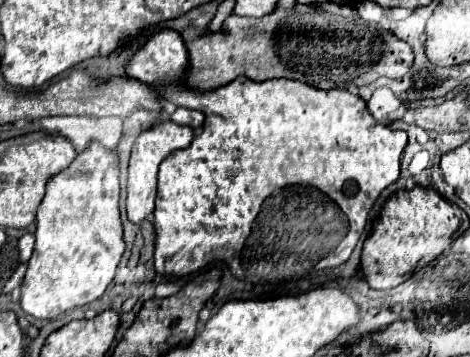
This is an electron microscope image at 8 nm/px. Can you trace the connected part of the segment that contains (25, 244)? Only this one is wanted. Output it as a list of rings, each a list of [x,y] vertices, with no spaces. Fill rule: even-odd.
[[[31,234],[21,236],[17,250],[19,250],[19,262],[27,262],[31,258],[31,250],[33,250],[33,236]]]

